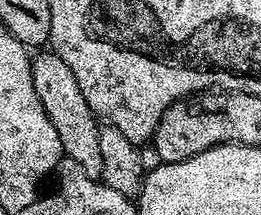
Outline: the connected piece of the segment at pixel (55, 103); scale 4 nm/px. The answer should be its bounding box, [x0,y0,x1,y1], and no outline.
[32,49,102,179]

